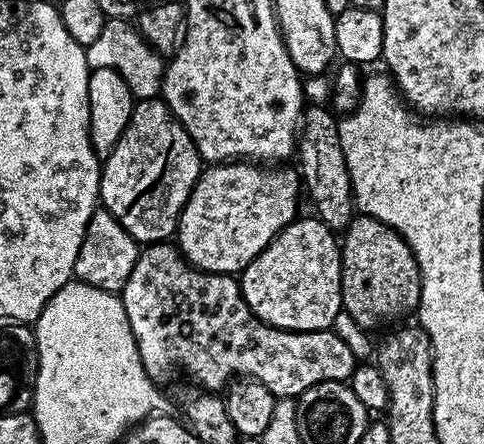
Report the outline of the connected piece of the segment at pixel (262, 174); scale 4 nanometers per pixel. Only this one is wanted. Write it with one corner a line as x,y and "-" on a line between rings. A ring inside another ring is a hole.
215,163
210,167
204,168
200,172
199,179
196,181
193,191
189,195
189,199
185,203
185,207
179,216
179,227
177,230
177,248
187,262
194,265
195,268
203,270
204,273
230,273
232,275
242,274
243,268
253,259
257,259
257,255
261,255
261,251
265,251
265,247
269,247
269,243
282,229
291,221
294,221
299,209
299,193
301,197
301,178
294,168
283,169
287,167
264,167
259,163

